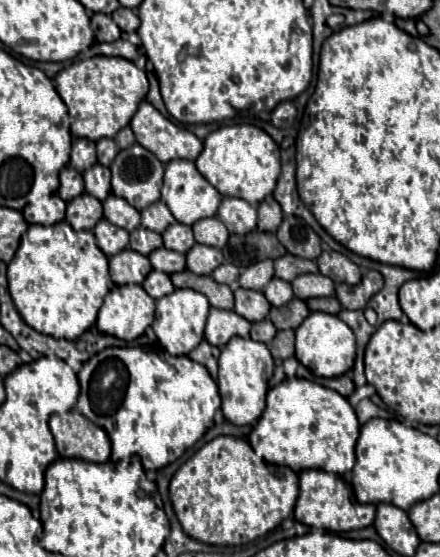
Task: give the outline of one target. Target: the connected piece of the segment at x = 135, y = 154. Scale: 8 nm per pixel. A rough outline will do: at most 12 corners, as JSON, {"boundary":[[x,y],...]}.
{"boundary":[[139,143],[117,153],[111,187],[139,211],[159,201],[163,163]]}

